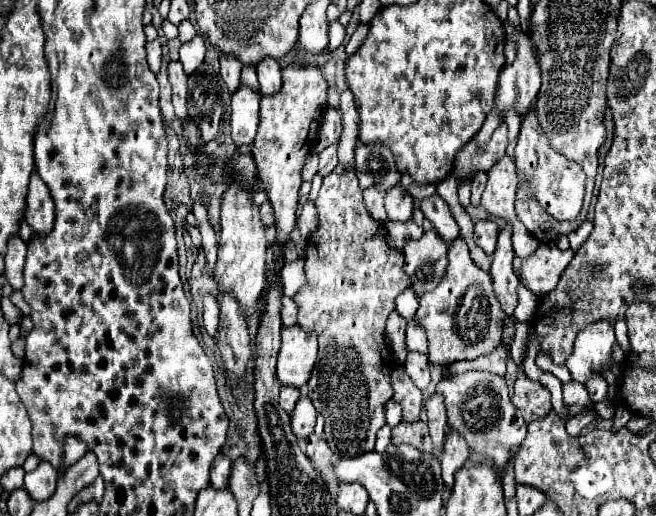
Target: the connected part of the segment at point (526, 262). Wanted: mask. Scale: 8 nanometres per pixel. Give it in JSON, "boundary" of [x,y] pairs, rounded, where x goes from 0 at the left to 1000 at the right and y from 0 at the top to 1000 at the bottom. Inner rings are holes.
{"boundary":[[[823,471],[820,483],[805,498],[784,498],[784,529],[793,537],[796,552],[814,572],[826,576],[848,556],[857,525],[872,506],[875,486],[854,486],[848,471]]]}

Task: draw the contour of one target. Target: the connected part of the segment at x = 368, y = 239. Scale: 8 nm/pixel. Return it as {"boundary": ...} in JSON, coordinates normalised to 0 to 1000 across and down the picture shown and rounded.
{"boundary":[[[515,320],[494,343],[482,401],[488,417],[485,444],[473,452],[463,490],[463,529],[470,548],[457,556],[445,579],[454,595],[454,630],[476,638],[485,649],[485,696],[470,738],[470,769],[494,808],[497,859],[515,886],[543,886],[570,870],[573,835],[588,820],[585,785],[598,769],[595,727],[601,707],[585,661],[585,641],[591,610],[601,603],[601,579],[616,560],[628,556],[628,541],[622,541],[613,521],[613,486],[591,479],[588,440],[561,417],[540,324]]]}

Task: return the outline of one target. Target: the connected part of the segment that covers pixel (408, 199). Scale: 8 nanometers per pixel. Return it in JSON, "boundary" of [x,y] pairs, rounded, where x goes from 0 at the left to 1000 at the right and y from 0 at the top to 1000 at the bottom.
{"boundary":[[[610,359],[588,370],[588,413],[595,428],[622,428],[628,424],[628,378]]]}

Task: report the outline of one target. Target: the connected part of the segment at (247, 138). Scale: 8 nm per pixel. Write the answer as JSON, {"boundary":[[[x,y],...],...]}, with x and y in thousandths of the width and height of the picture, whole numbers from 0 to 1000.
{"boundary":[[[366,161],[366,176],[354,184],[351,246],[354,246],[354,269],[363,285],[384,281],[387,273],[393,250],[393,200],[396,180],[372,161]]]}

